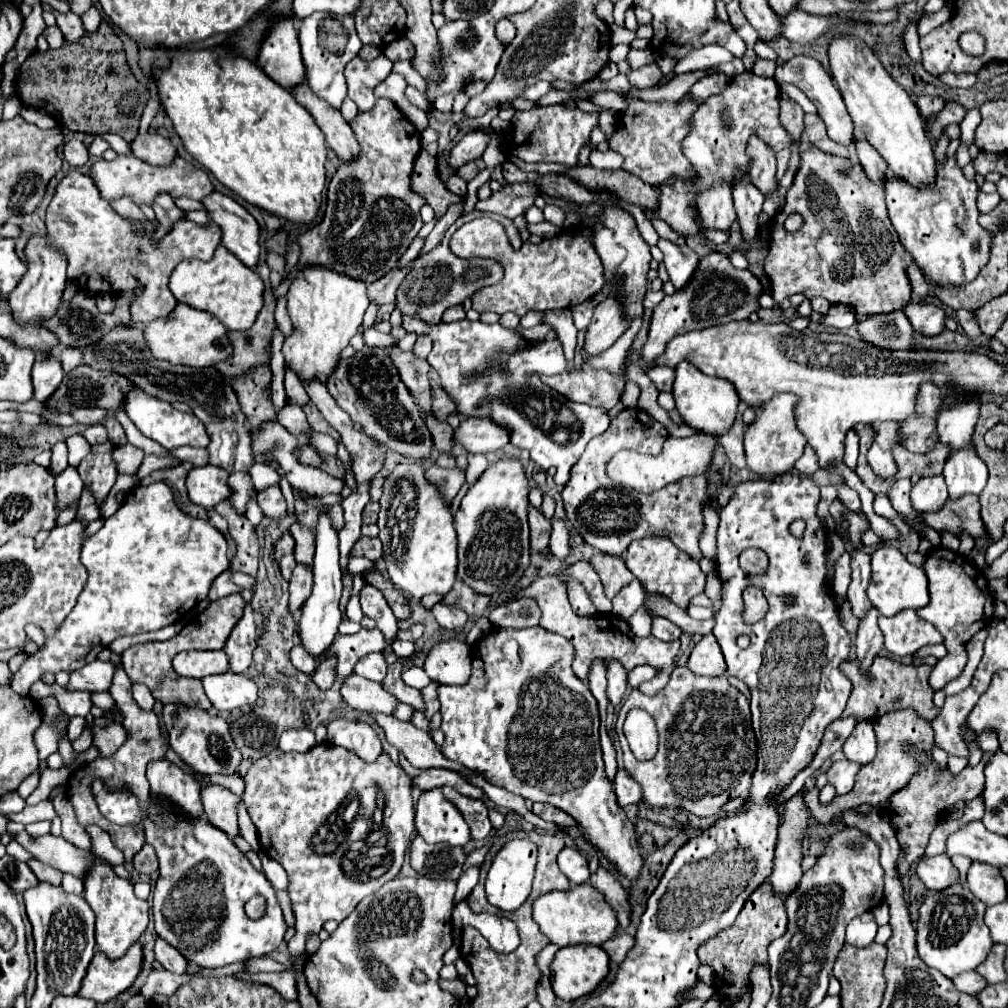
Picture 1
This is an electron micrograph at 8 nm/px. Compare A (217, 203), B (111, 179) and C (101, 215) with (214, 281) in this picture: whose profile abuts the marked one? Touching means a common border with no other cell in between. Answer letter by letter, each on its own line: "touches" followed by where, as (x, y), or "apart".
A: touches (237, 257)
B: apart
C: touches (180, 262)

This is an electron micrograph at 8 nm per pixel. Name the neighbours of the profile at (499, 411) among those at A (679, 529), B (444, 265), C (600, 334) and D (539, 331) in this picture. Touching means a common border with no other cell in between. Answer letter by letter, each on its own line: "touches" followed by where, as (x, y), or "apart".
A: touches (584, 450)
B: touches (421, 319)
C: apart
D: touches (531, 339)

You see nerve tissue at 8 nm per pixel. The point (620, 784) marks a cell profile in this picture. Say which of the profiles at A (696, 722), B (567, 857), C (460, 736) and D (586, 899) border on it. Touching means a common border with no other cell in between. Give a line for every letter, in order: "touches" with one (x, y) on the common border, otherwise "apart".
A: touches (636, 783)
B: apart
C: touches (615, 796)
D: apart

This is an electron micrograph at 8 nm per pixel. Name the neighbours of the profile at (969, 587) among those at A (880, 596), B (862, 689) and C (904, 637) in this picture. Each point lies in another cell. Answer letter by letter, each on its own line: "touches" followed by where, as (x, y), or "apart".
A: touches (928, 589)
B: touches (929, 681)
C: touches (930, 623)

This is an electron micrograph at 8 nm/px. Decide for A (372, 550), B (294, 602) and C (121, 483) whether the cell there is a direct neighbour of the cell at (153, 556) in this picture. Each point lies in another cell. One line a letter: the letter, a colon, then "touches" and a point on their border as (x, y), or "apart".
A: apart
B: apart
C: touches (132, 488)

